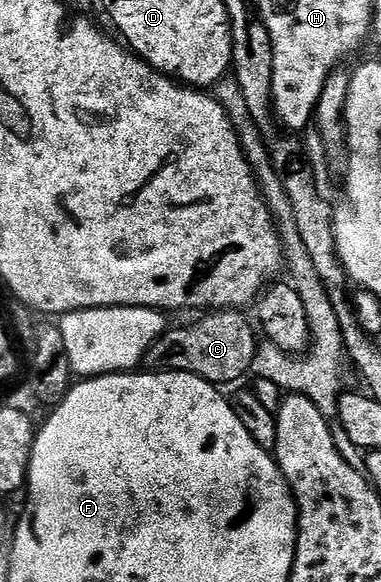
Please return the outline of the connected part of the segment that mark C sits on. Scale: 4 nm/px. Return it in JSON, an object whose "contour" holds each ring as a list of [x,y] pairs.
{"contour":[[[215,310],[192,328],[168,331],[166,367],[173,372],[188,372],[205,378],[213,385],[235,384],[243,375],[247,376],[253,360],[260,350],[261,341],[255,333],[256,321],[247,317],[243,310]]]}

